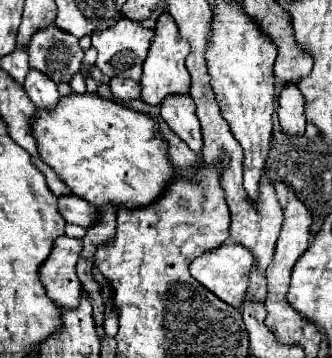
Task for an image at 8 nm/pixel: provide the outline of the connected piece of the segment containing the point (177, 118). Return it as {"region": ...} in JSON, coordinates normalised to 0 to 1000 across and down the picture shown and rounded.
{"region":[[[506,265],[494,288],[482,288],[482,327],[506,344],[506,355],[566,399],[578,422],[608,416],[602,338],[590,332],[590,293],[572,265]]]}

